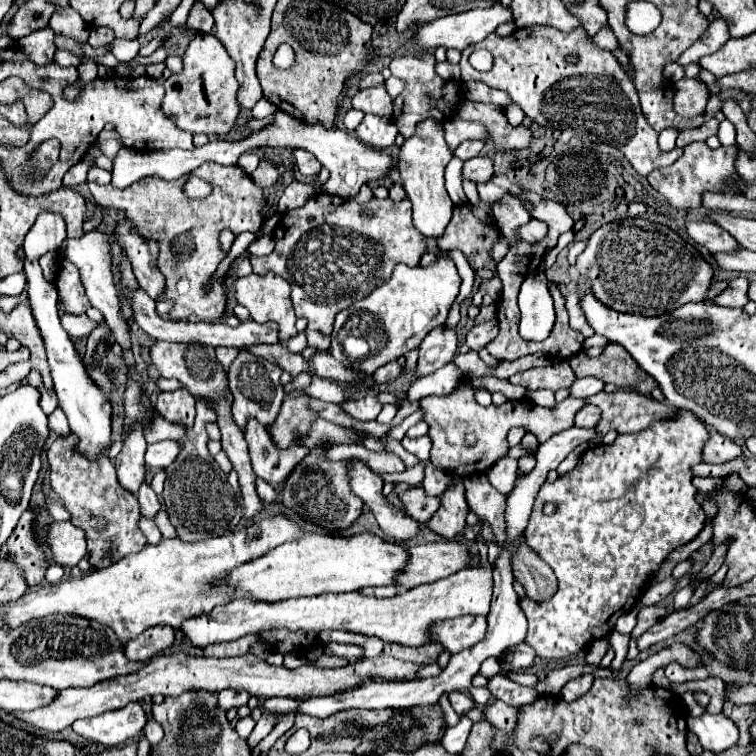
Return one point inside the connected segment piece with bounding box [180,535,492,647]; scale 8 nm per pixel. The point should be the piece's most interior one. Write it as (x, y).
(404, 619)

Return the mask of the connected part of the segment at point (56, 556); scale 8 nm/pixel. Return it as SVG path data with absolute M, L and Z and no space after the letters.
M70 521L52 523L48 527L48 545L52 549L52 561L64 567L74 567L86 555L84 531Z

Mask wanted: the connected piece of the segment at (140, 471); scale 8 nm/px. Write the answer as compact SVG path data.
M134 425L132 433L124 439L122 453L118 453L114 461L122 489L128 489L132 495L138 493L146 475L144 453L146 453L146 441L142 435L142 425Z

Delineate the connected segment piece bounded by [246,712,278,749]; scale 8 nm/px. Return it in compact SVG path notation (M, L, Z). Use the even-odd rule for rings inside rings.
M269 712L268 714L263 714L260 719L258 719L258 723L256 723L256 727L254 727L254 731L252 731L252 735L246 739L246 743L248 743L248 747L252 749L252 747L256 747L272 729L274 729L274 725L276 725L278 721L276 721L276 713Z

